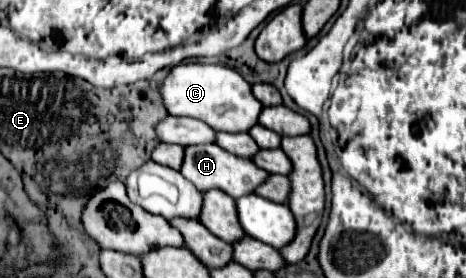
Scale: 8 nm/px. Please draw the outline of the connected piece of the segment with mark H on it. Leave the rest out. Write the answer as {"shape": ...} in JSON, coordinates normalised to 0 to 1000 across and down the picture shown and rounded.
{"shape":[[[464,518],[399,525],[395,532],[395,583],[391,583],[386,626],[395,640],[403,640],[425,683],[468,676],[468,683],[494,698],[498,712],[511,712],[519,698],[545,691],[545,669],[554,669],[554,655],[562,655],[562,640],[571,640],[571,619],[562,604],[545,597],[541,576],[515,568],[506,554],[494,554],[494,547],[485,547],[481,532],[472,532]]]}

